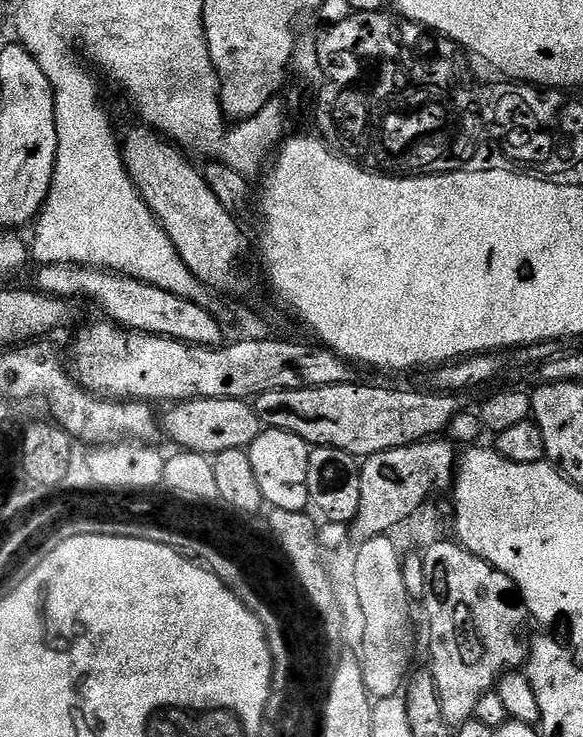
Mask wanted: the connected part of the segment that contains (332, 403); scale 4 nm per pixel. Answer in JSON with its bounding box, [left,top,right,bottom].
[254,383,469,458]

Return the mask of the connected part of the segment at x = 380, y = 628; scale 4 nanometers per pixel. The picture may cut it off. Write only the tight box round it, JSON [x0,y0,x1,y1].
[357,535,414,700]

